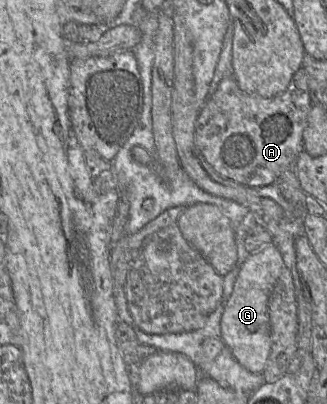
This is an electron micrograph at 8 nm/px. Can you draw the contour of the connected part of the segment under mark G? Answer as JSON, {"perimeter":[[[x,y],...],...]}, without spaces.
{"perimeter":[[[274,243],[264,247],[259,252],[250,253],[244,263],[240,266],[233,291],[224,303],[224,311],[220,322],[220,337],[239,364],[252,373],[263,373],[270,354],[271,337],[268,303],[273,287],[284,266],[280,250]]]}

